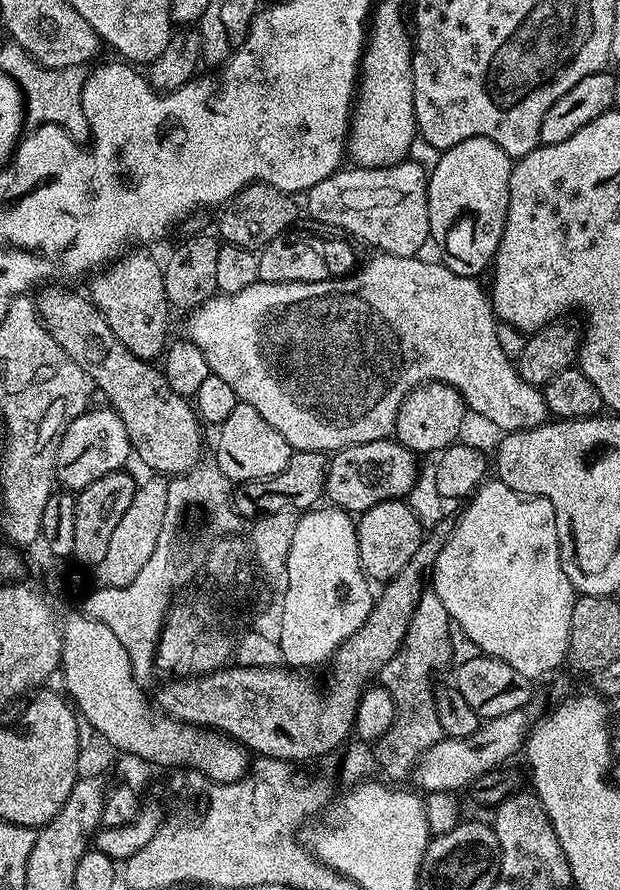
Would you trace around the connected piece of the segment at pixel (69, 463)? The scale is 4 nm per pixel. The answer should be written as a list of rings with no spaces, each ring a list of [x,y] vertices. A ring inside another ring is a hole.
[[[111,406],[104,408],[89,407],[70,426],[66,426],[64,435],[56,452],[57,483],[61,489],[78,494],[90,482],[98,482],[98,478],[106,478],[106,474],[121,471],[124,464],[133,455],[132,443],[126,434],[126,422],[118,418]]]

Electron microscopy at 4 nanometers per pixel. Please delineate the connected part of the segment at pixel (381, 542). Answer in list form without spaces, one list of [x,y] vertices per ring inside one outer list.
[[[403,499],[378,502],[370,510],[359,513],[356,520],[358,538],[358,558],[369,581],[390,582],[402,571],[404,564],[410,562],[412,555],[423,542],[426,531],[419,524],[411,506]]]

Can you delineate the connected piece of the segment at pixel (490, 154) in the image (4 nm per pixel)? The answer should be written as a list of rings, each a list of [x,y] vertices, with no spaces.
[[[475,136],[474,138],[466,138],[466,142],[458,142],[458,146],[450,146],[441,151],[437,165],[428,172],[428,217],[430,218],[430,240],[434,245],[440,247],[442,255],[442,263],[450,270],[454,270],[454,274],[462,274],[463,276],[479,277],[480,271],[487,269],[489,265],[496,259],[496,251],[502,242],[502,230],[506,226],[506,210],[510,202],[510,174],[512,173],[513,157],[506,154],[506,150],[502,150],[502,146],[498,146],[494,142],[490,142],[490,138],[482,138]]]

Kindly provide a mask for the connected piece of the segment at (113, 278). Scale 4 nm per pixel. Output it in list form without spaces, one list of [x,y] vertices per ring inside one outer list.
[[[132,250],[112,261],[91,277],[92,305],[102,314],[106,326],[114,330],[118,342],[138,358],[152,362],[163,357],[168,336],[170,305],[164,293],[164,269],[148,250]]]

